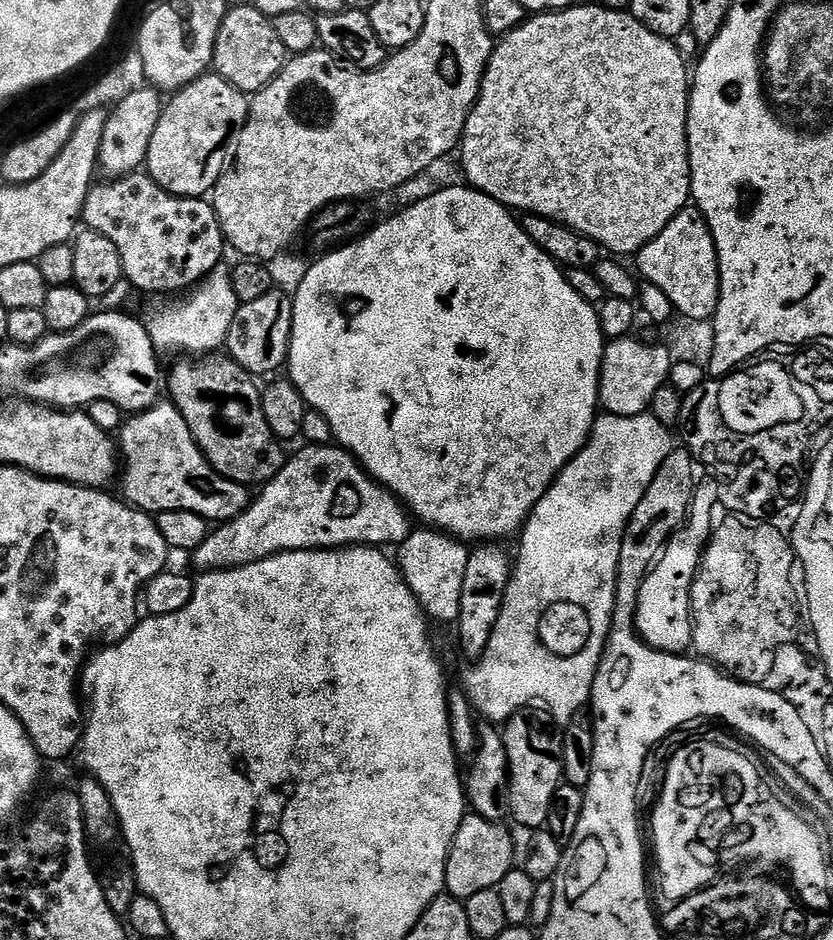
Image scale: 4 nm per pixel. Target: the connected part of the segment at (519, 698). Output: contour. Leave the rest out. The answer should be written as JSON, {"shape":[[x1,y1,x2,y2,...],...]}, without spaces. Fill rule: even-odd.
{"shape":[[641,414,639,416,597,415,596,423,592,425,592,432,588,435,584,448,559,472,555,482,546,490,543,498,533,506,532,513,524,521,524,527,518,536,520,553,515,553,514,556,512,578,508,581,508,591,505,592,500,605,498,620,495,626,492,627,488,645,473,663,476,665,469,670,468,677,465,678,464,685,462,685,463,691,468,697,468,703,472,705,479,715,481,712,488,719,485,721,491,722,496,726,503,725,514,713,533,704,547,709,553,721,567,722,583,709,580,708,583,704,585,707,591,701,596,671,600,666,604,645,608,643,608,632,612,629,612,615,616,609,616,571,620,565,620,551,624,541,624,531,628,528,628,523,638,506,638,502,642,502,650,482,654,482,654,474,660,469,662,462,666,462,666,458,674,449,672,435,673,433,669,428,659,424,650,414]]}

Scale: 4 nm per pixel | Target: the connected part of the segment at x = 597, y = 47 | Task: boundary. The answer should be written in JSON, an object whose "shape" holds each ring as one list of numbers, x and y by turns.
{"shape":[[584,4,564,8,560,12,542,12,532,14,525,19,523,24,517,26,514,30,510,30,506,35,499,37,495,41,492,49,492,56,488,59,488,65,484,67,484,77,480,83,480,93,476,99,476,103,472,105,472,110,468,114,468,121,464,123,464,135,461,136,458,145,458,153,460,152,460,164,464,167,464,176,469,185,478,192,484,192,490,198,499,200,505,208,509,210,517,210,521,208,521,213,531,214,533,216,544,216,548,220,555,220,557,224,563,224,567,227,579,232,582,236,588,236,595,244,599,244,601,249,610,251,617,257,625,258,631,254,639,253,641,248,645,248,649,242,654,239,658,233,665,228,677,214,683,212,689,207,690,197,692,195,692,175,688,169,688,97,690,95,690,68,684,65,684,60,680,57,680,52,675,48,673,41,666,36,654,34,646,26,642,26,642,22,638,22,633,18,631,11,609,11,604,6,595,8,592,4]]}

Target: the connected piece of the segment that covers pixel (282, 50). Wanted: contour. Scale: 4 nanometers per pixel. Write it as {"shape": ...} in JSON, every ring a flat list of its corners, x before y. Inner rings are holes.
{"shape":[[251,3,241,8,229,7,220,24,218,38,214,42,211,67,230,86,245,94,262,91,288,63,290,53,274,31,271,19,259,12]]}

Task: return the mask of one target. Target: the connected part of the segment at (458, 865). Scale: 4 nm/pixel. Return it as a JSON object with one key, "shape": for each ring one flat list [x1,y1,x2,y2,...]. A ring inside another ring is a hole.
{"shape":[[475,814,465,815,464,820,458,826,458,834,454,834,454,842,450,846,450,854,446,862,446,878,444,886,447,895,463,902,469,900,474,894,482,890,496,889,506,878,506,874,514,867,514,844,512,848,512,836,504,829,503,823,495,824,486,818]]}

